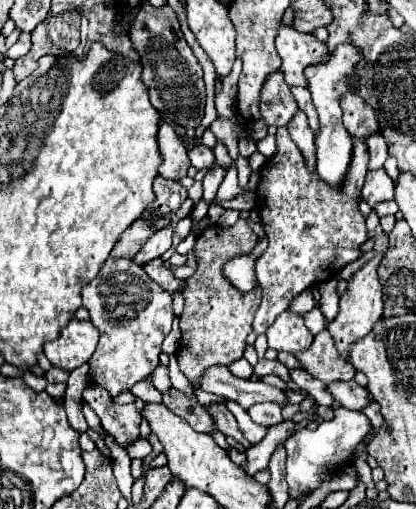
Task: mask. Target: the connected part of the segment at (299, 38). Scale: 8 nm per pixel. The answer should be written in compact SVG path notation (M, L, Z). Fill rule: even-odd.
M280 25L276 49L282 57L282 73L288 85L308 87L304 69L328 61L328 47L310 33L298 33L294 27Z

